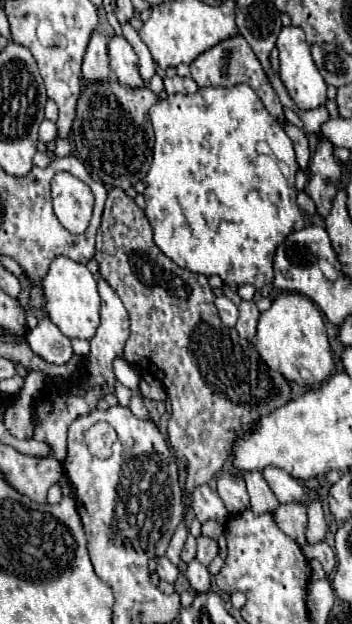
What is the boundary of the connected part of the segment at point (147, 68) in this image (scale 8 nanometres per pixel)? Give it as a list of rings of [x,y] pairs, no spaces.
[[[128,23],[122,25],[122,31],[124,31],[124,37],[128,39],[128,43],[132,45],[132,49],[136,51],[136,55],[140,59],[140,75],[148,83],[152,79],[152,75],[156,73],[156,63],[154,63],[154,59],[152,59],[152,55],[148,51],[148,47],[142,43],[142,39],[138,37],[138,33]]]

